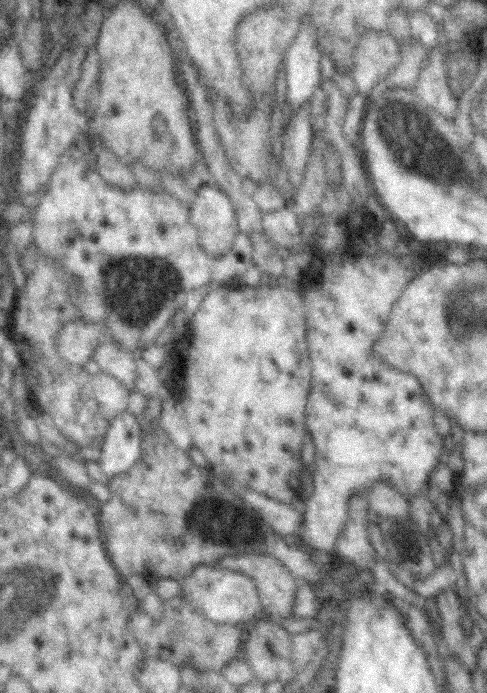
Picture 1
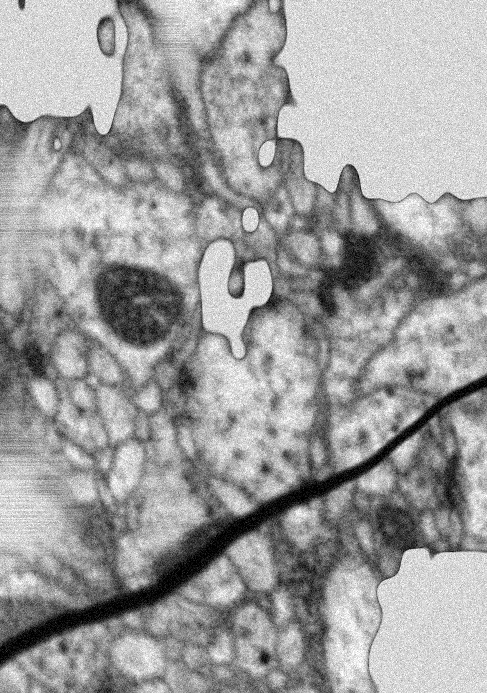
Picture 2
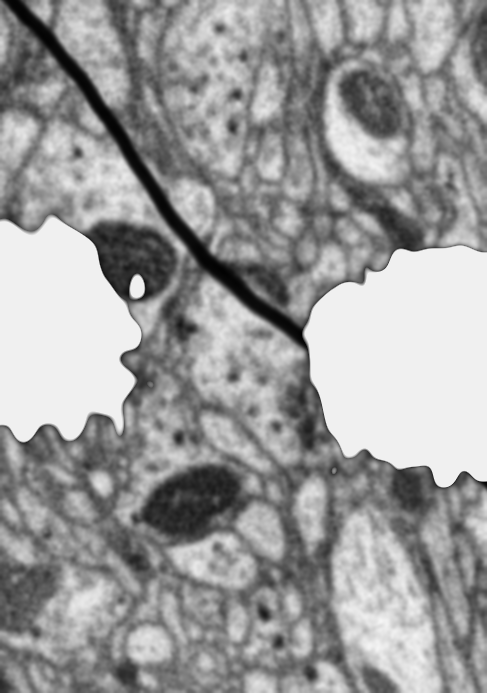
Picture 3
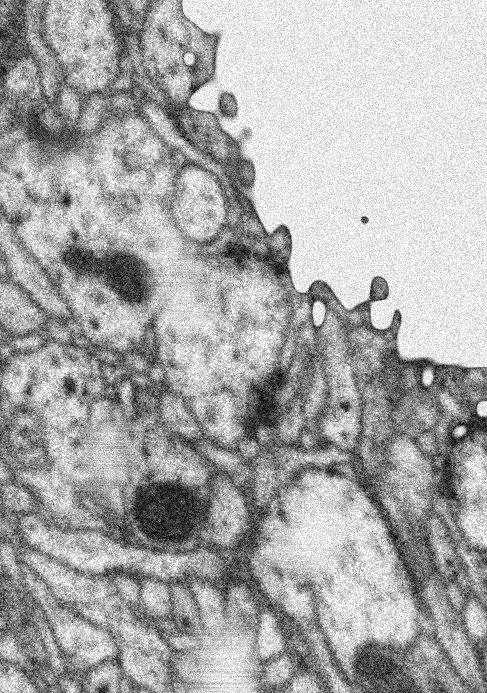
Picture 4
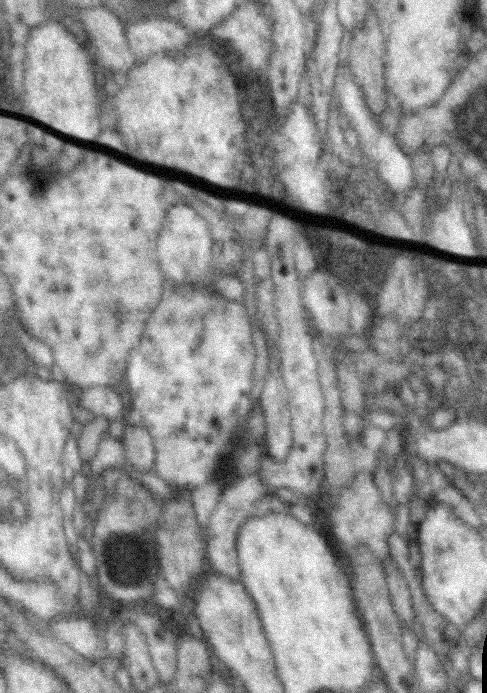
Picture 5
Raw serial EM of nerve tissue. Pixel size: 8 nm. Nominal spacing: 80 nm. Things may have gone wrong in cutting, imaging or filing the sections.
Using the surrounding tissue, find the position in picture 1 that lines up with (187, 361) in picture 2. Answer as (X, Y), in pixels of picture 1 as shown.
(181, 348)

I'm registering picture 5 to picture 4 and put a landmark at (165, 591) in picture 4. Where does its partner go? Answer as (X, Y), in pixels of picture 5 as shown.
(123, 639)

